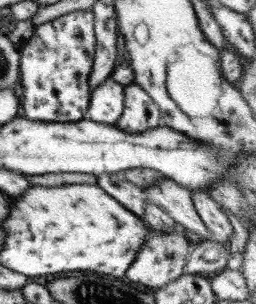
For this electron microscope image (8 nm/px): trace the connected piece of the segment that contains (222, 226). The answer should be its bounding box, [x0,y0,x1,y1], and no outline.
[191,191,232,244]

